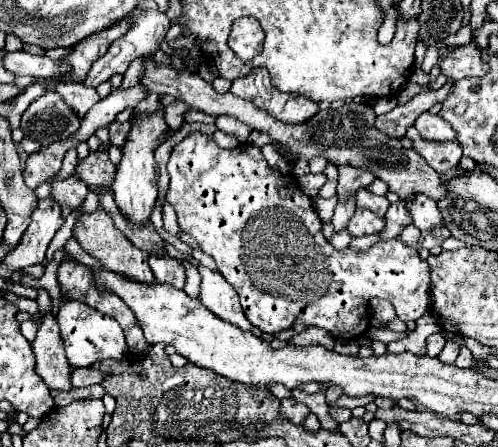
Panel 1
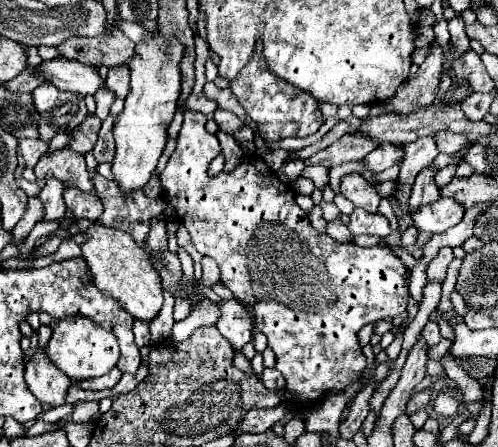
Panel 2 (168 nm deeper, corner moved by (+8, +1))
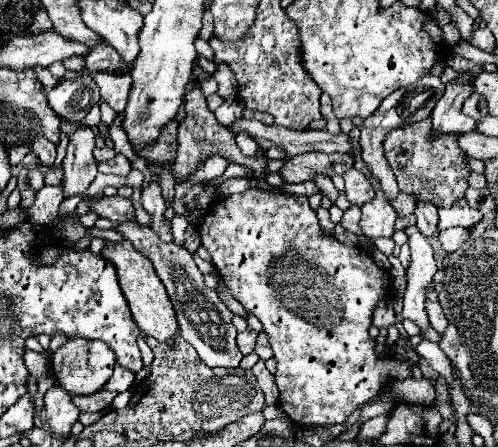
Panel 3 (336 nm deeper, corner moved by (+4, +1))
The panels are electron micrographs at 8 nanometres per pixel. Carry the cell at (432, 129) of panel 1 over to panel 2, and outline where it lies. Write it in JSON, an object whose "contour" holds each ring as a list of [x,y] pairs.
{"contour":[[[434,133],[436,137],[436,145],[442,153],[456,153],[464,147],[472,147],[472,143],[456,133]]]}

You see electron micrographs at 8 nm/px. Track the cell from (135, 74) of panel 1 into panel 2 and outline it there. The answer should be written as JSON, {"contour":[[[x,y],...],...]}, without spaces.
{"contour":[[[103,87],[98,93],[96,93],[94,98],[96,101],[95,114],[101,119],[101,121],[104,121],[110,113],[110,108],[116,98],[116,94],[106,87]]]}

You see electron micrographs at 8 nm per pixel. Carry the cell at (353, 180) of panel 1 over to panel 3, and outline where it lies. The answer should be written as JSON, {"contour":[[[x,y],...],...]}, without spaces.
{"contour":[[[430,119],[412,123],[388,133],[384,141],[386,159],[394,169],[398,187],[402,193],[414,193],[416,201],[432,201],[438,205],[452,205],[462,199],[468,189],[468,173],[466,155],[456,145],[456,135],[444,135],[438,139],[430,139]]]}

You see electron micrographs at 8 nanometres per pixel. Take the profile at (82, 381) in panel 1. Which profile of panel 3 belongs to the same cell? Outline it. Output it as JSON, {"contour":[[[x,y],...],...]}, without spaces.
{"contour":[[[116,365],[116,367],[114,367],[114,373],[112,373],[112,377],[106,381],[104,389],[106,389],[106,391],[122,393],[122,391],[126,391],[126,389],[132,385],[132,381],[134,381],[134,373],[128,371],[128,369],[124,369],[122,365]]]}

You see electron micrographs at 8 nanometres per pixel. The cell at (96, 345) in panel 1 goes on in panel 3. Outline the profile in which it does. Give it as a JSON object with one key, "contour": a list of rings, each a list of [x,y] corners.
{"contour":[[[70,337],[58,351],[52,353],[52,371],[56,375],[56,381],[68,391],[68,393],[80,393],[90,395],[102,389],[102,385],[112,375],[112,369],[116,365],[116,355],[112,353],[110,345],[104,345],[104,341],[92,341],[86,337]]]}

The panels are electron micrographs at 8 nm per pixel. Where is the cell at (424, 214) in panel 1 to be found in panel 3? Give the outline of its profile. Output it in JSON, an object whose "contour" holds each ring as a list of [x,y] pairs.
{"contour":[[[466,199],[456,201],[452,207],[438,207],[438,231],[444,231],[448,227],[472,227],[482,219],[482,213],[468,207]]]}

